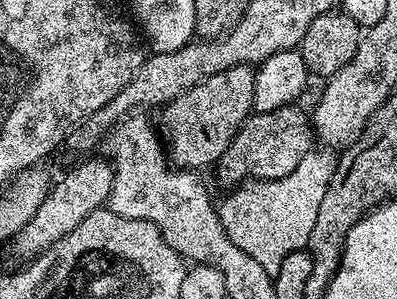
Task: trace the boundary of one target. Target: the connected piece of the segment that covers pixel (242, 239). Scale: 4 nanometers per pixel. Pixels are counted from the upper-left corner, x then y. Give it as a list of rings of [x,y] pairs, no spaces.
[[[314,147],[303,162],[291,170],[291,174],[278,180],[246,182],[234,187],[234,192],[222,204],[220,201],[216,205],[231,242],[235,242],[243,254],[251,254],[251,258],[255,258],[269,276],[276,274],[279,262],[283,262],[287,254],[300,252],[308,245],[319,206],[323,203],[323,194],[327,194],[338,159],[338,153],[332,147]]]

